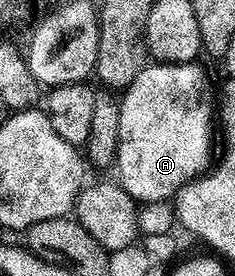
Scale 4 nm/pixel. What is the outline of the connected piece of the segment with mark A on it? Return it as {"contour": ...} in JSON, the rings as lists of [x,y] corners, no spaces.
{"contour":[[[150,63],[120,97],[116,179],[142,205],[172,201],[183,185],[210,167],[209,127],[215,124],[215,104],[209,101],[209,80],[199,65]]]}

